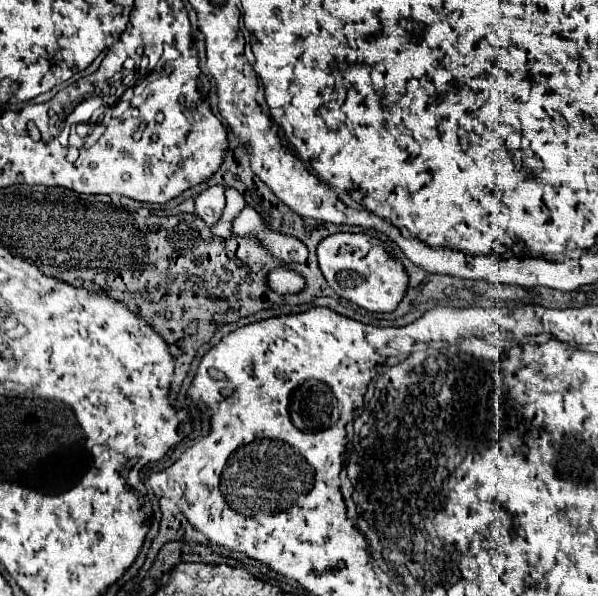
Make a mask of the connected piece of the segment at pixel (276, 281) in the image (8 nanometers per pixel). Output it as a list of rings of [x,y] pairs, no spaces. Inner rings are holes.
[[[274,268],[266,276],[266,284],[270,290],[278,294],[300,294],[306,288],[306,280],[302,274],[290,268]]]

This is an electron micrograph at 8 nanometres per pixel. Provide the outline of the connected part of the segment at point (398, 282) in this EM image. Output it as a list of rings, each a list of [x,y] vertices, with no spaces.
[[[332,234],[318,246],[318,262],[328,284],[338,296],[368,312],[394,312],[408,288],[408,274],[402,262],[388,254],[386,244],[370,234]]]

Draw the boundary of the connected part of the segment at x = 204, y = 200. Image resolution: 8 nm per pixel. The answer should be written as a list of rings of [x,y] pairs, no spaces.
[[[212,186],[208,190],[204,190],[198,198],[196,198],[196,214],[212,228],[214,218],[216,222],[220,220],[226,200],[224,200],[224,186]]]

